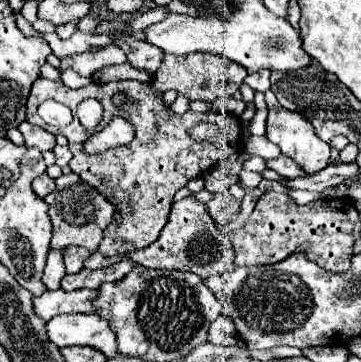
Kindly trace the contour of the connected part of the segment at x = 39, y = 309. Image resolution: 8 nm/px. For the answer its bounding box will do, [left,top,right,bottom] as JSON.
[32,289,96,321]

